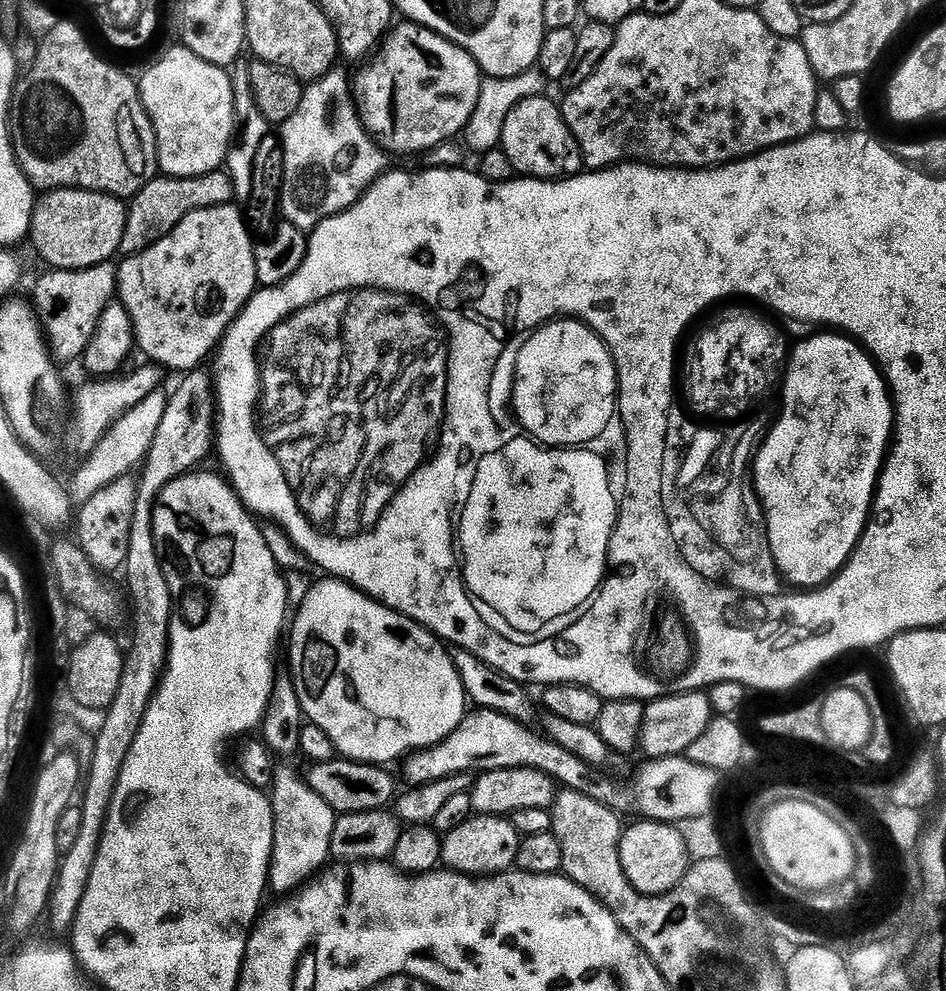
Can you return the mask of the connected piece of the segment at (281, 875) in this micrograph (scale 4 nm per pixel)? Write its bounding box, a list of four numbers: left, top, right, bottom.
[262,675,338,896]

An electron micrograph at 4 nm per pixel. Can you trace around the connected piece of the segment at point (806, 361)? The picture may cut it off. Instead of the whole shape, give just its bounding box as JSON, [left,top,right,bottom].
[758,336,888,584]

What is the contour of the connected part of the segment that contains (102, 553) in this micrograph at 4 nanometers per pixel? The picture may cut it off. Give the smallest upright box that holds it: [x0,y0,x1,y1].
[74,478,137,574]

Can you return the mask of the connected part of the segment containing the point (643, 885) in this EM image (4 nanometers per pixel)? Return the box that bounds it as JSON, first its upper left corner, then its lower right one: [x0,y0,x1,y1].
[620,819,690,896]

